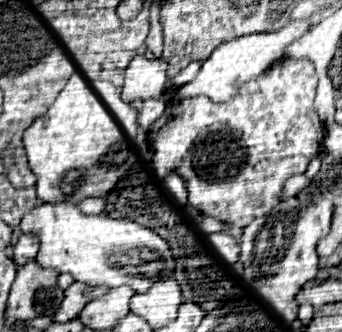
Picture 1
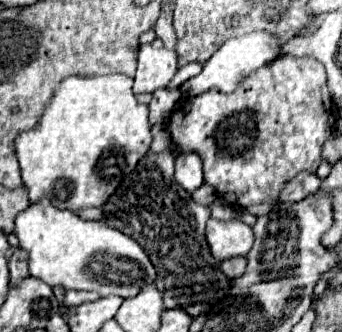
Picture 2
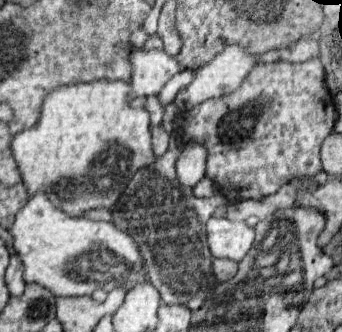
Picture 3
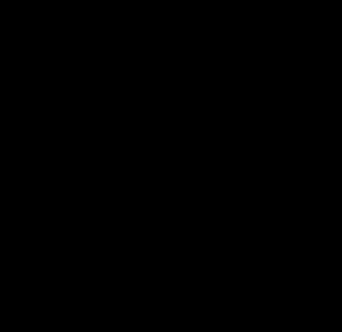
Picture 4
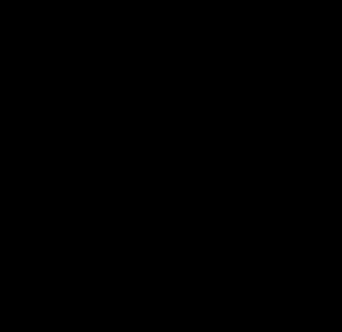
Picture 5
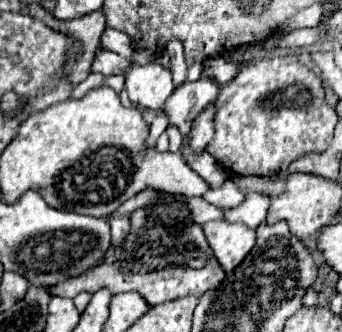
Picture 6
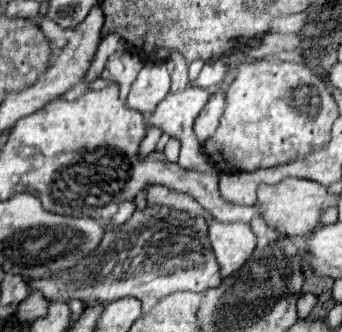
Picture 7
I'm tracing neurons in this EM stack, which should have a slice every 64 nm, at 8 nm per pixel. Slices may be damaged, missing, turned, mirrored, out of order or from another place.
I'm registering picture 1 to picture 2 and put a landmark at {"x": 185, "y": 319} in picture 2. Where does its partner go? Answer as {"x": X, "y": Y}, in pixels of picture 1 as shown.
{"x": 198, "y": 307}

